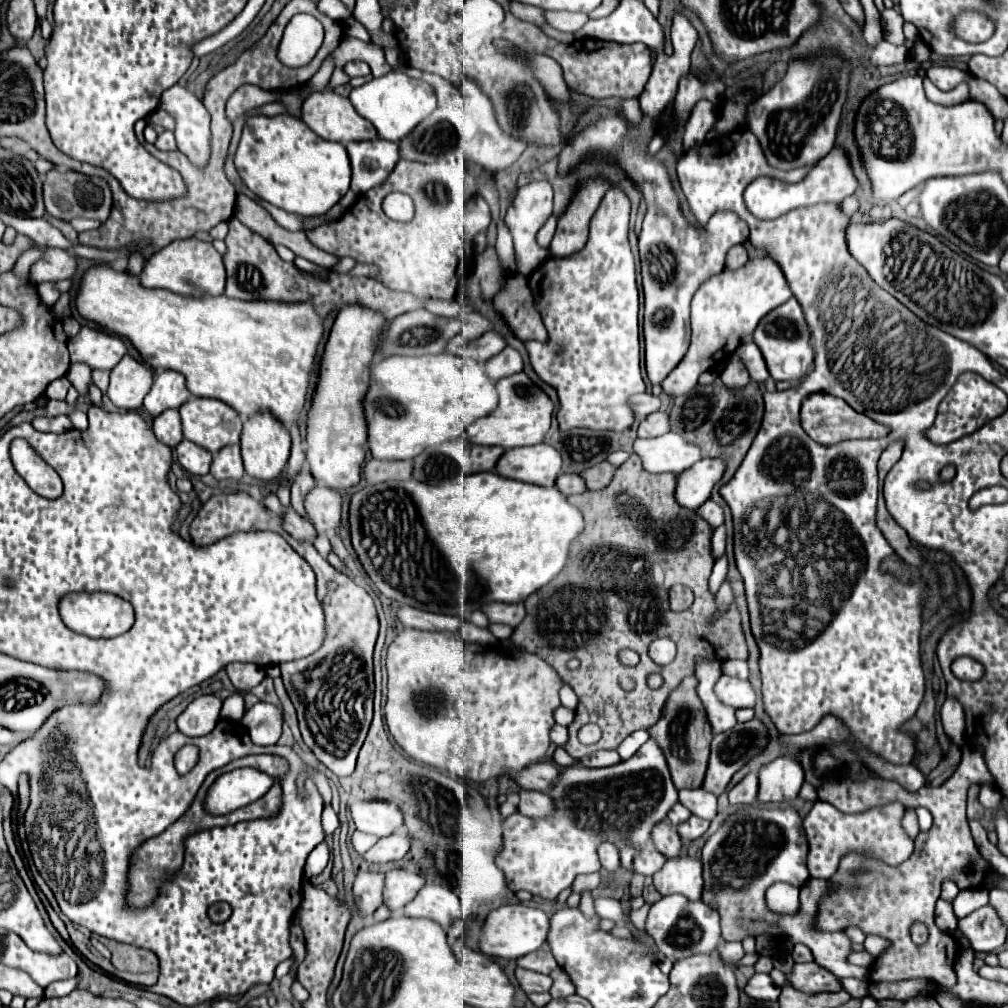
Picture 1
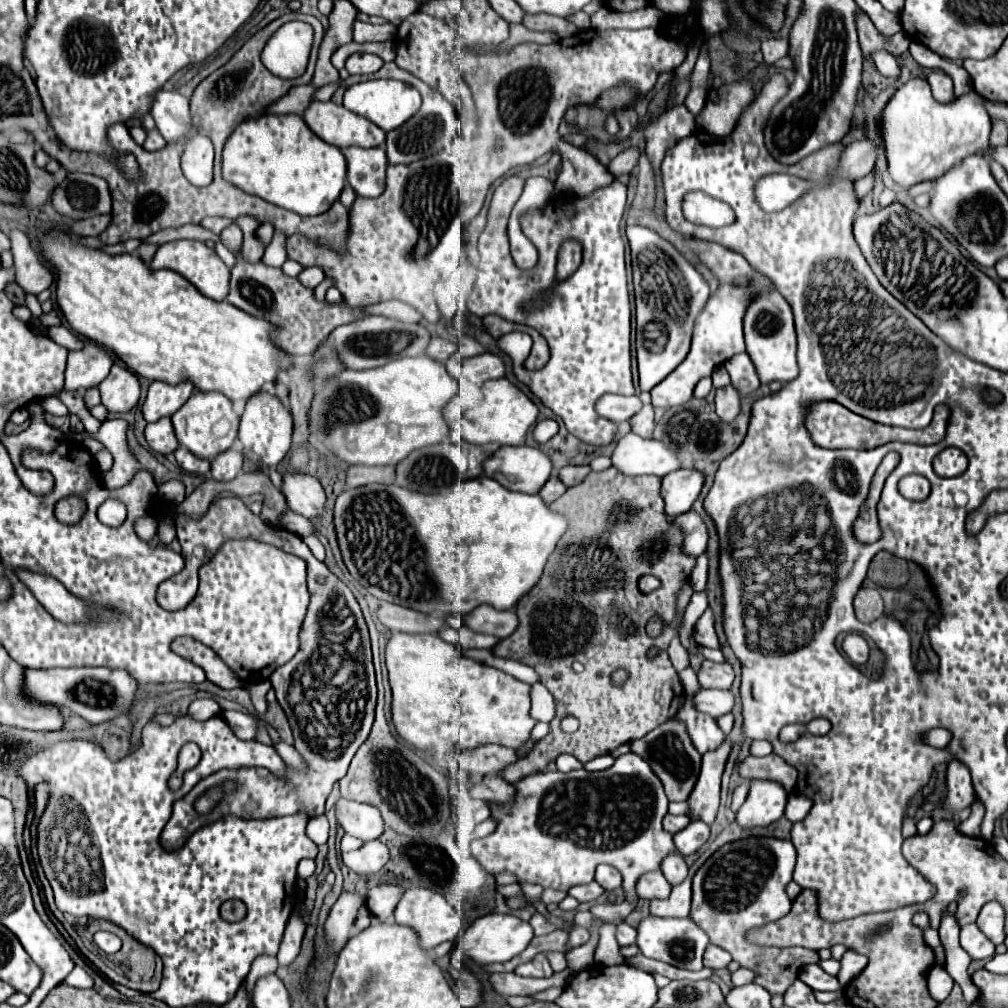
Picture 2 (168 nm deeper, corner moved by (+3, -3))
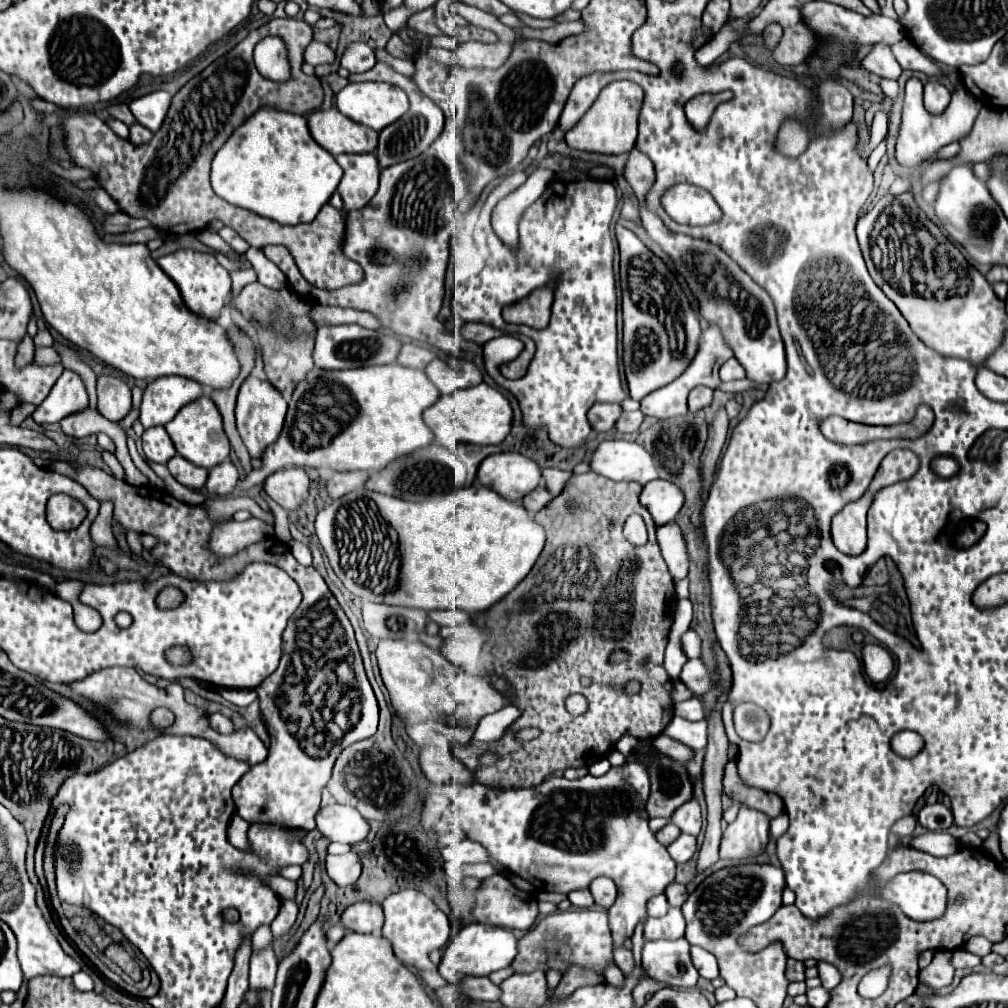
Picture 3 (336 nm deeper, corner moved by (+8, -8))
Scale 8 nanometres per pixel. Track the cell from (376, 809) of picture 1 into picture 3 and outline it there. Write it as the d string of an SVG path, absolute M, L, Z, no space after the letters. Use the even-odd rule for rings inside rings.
M330 804L318 810L316 814L316 828L332 842L344 844L358 844L368 836L368 822L362 818L358 810L352 806Z

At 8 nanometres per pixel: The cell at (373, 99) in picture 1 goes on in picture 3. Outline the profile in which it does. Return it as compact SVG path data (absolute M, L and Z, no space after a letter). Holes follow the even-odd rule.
M356 82L336 94L336 108L358 124L380 132L408 110L408 96L386 82Z

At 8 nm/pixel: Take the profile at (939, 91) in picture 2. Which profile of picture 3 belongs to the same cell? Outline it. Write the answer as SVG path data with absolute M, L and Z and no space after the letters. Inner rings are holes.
M928 82L924 86L924 106L930 114L942 114L950 102L950 92L940 82Z

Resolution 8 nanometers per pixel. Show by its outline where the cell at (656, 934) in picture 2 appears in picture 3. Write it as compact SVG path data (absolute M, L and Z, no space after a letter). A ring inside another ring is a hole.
M686 938L646 942L642 968L650 978L666 982L672 988L694 988L700 978L690 960L690 944Z

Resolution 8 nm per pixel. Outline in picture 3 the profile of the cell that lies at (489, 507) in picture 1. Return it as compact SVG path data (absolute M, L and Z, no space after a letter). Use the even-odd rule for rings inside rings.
M480 484L458 488L426 502L406 502L360 488L318 512L316 536L346 590L370 602L422 608L428 612L460 608L476 614L488 610L526 578L544 548L544 528L534 522L528 510Z

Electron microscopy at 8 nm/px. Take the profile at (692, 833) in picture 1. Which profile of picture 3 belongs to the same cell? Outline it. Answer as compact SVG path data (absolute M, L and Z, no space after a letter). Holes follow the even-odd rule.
M682 834L668 846L668 852L674 862L688 862L694 856L696 848L696 838L690 834Z

